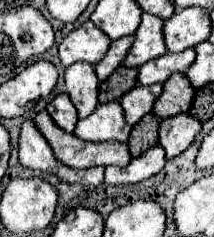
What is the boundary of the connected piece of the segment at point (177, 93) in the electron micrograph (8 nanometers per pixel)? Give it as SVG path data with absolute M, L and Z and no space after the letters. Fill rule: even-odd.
M175 72L165 84L163 84L163 94L157 98L153 106L153 114L159 118L169 118L181 112L189 112L191 102L193 102L195 88L187 80L185 74Z

